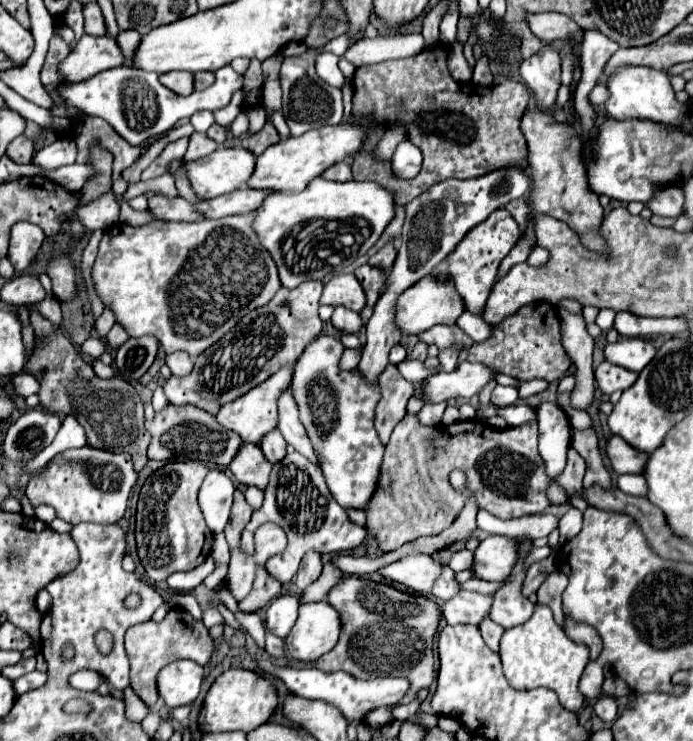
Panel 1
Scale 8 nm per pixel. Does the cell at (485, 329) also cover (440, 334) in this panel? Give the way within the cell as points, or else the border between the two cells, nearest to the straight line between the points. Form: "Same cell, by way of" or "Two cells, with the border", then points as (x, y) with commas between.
Two cells, with the border (457, 324), (460, 327), (460, 330), (463, 330), (464, 334), (467, 334), (468, 338), (472, 339), (473, 343)

